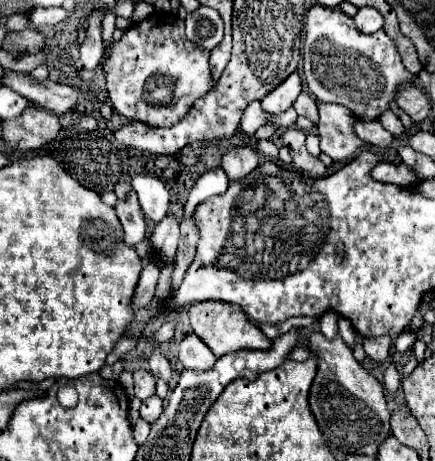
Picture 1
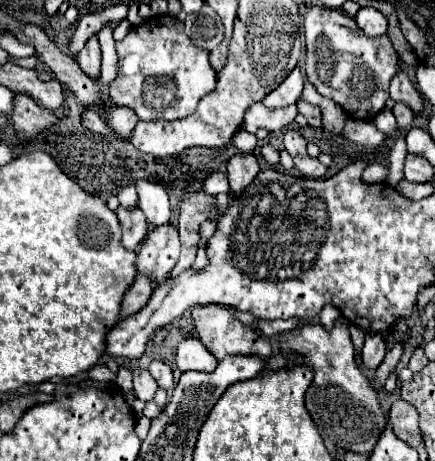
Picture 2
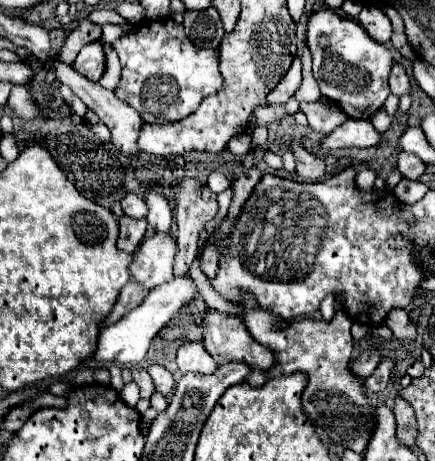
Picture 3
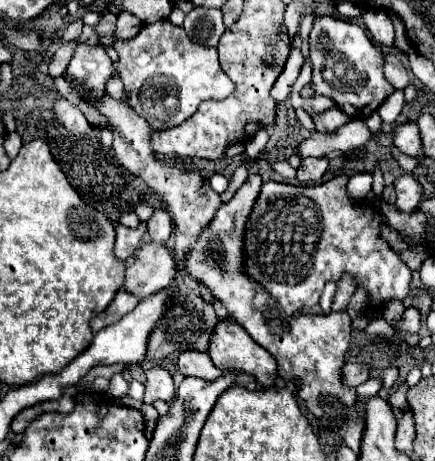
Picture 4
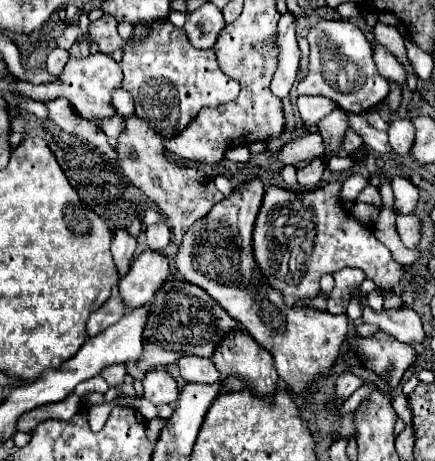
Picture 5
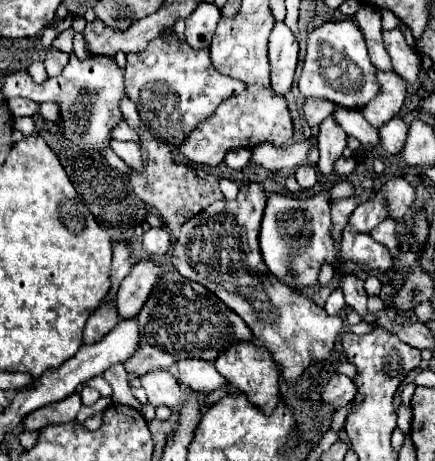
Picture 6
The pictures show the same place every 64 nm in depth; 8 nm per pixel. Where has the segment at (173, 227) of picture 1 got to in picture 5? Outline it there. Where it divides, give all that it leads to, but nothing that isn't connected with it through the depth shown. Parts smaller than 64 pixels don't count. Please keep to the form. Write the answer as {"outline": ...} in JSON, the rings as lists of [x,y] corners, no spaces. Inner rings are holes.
{"outline":[[[144,250],[130,266],[128,274],[120,280],[118,290],[128,310],[140,308],[152,300],[156,290],[170,276],[168,258],[154,250]]]}

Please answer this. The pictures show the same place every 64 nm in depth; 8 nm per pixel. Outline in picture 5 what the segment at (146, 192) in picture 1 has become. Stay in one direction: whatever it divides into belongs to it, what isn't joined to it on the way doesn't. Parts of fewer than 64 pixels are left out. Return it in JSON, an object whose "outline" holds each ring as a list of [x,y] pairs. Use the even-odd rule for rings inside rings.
{"outline":[[[158,222],[158,224],[148,226],[144,236],[146,236],[146,246],[148,248],[152,248],[156,252],[162,252],[170,242],[170,228],[164,222]]]}

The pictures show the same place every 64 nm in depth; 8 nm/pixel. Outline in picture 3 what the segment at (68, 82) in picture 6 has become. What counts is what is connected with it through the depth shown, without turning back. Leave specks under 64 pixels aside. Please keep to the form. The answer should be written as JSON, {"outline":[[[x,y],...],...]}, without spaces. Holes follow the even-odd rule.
{"outline":[[[92,42],[92,44],[86,44],[74,64],[72,64],[82,76],[86,76],[88,80],[92,82],[98,82],[102,76],[104,76],[104,70],[106,70],[106,56],[104,56],[104,48],[102,48],[102,42]]]}

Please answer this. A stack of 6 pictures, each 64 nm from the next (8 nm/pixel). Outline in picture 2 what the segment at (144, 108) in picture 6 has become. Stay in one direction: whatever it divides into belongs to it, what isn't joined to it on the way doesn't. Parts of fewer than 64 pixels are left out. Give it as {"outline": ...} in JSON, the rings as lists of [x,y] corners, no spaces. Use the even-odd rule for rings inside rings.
{"outline":[[[170,14],[152,16],[144,24],[132,26],[126,38],[116,42],[116,52],[120,60],[118,62],[120,70],[118,70],[118,78],[110,84],[110,98],[118,106],[132,108],[140,116],[140,120],[186,118],[196,110],[200,98],[216,88],[216,70],[210,64],[210,52],[196,48],[190,42],[190,38],[184,34],[184,24]]]}

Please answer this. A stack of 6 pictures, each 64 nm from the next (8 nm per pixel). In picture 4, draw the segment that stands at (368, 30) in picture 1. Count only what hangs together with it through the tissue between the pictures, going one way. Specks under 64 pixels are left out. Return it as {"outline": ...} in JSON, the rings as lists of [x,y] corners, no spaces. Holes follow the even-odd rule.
{"outline":[[[380,10],[364,12],[364,14],[362,14],[362,20],[364,20],[366,28],[370,30],[372,38],[374,38],[378,44],[382,44],[382,46],[386,46],[386,48],[394,48],[394,44],[392,44],[392,40],[396,38],[396,36],[394,36],[394,26],[392,26],[392,20],[390,20],[384,12],[380,12]]]}

